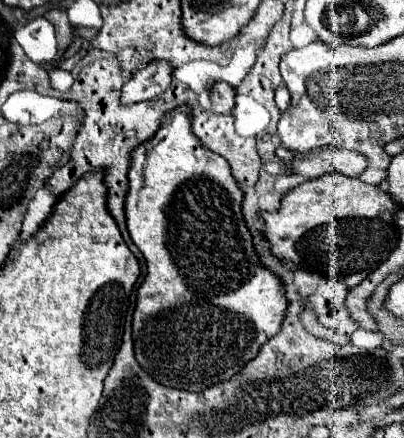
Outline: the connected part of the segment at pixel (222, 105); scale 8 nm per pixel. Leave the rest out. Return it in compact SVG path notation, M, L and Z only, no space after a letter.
M217 80L215 84L213 84L213 88L211 88L211 94L209 94L209 98L211 98L211 108L213 108L213 112L215 114L229 114L231 110L233 110L233 98L235 98L235 90L227 84L227 82L221 82L221 80Z

